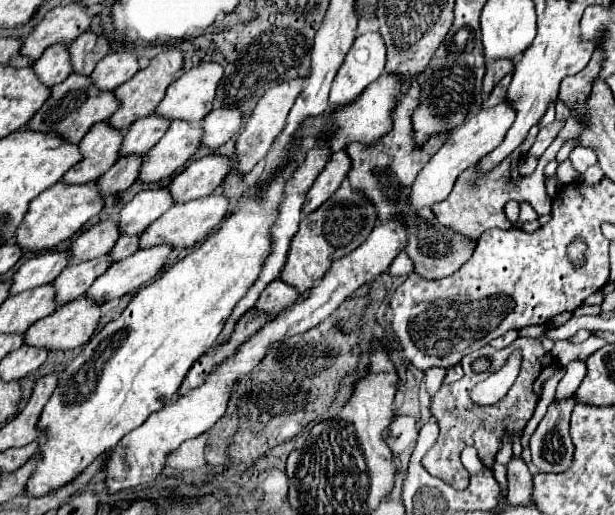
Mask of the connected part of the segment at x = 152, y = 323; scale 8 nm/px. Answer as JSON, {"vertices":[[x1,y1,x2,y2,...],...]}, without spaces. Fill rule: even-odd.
{"vertices":[[383,74,353,104,307,120,289,164,261,192,249,190,219,232,213,232,199,250,189,252,159,280,145,286,119,318,83,346,79,356,59,374,57,388,41,412,39,430,43,430,45,440,35,452,41,458,25,484,27,496,39,498,69,484,97,456,109,452,127,432,175,398,193,362,215,346,235,304,257,280,271,250,269,230,283,200,283,188,307,150,315,146,317,134,323,126,333,128,331,152,345,150,349,142,375,142,391,130,391,112,399,92,407,92,407,84,399,76]]}

